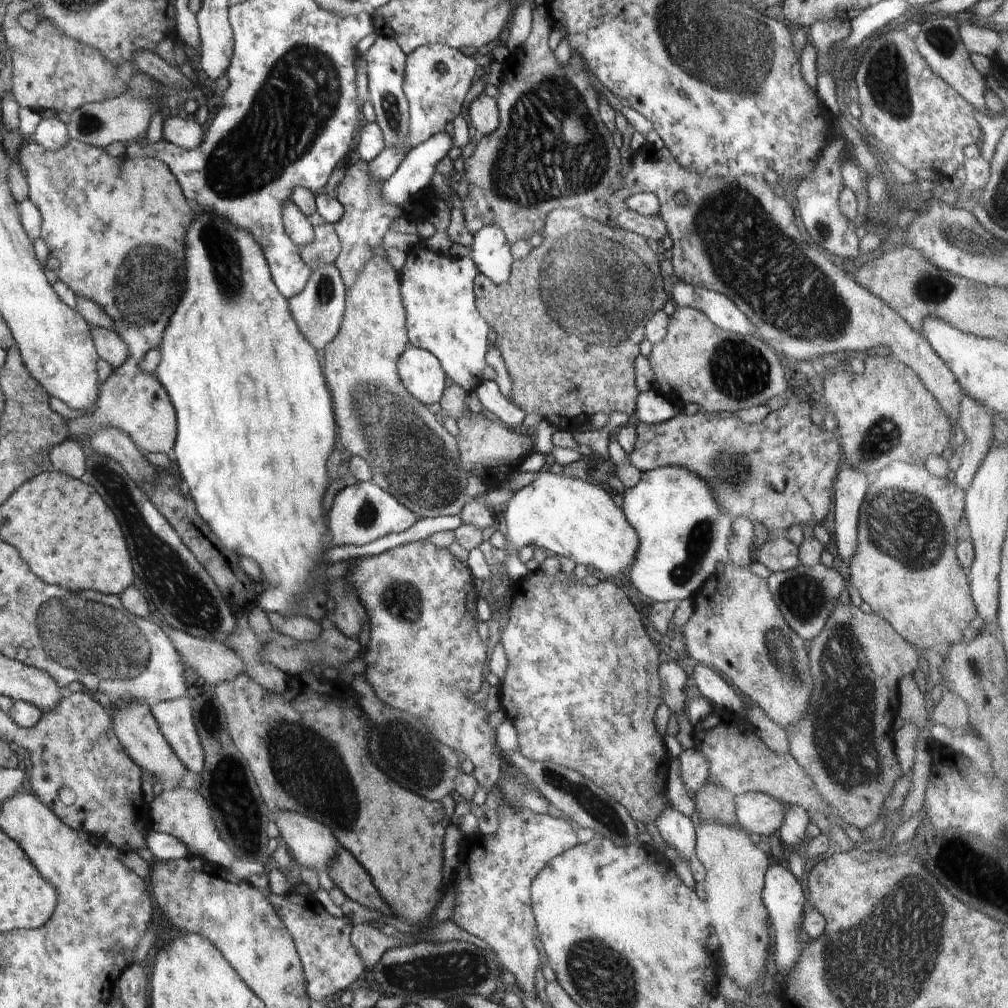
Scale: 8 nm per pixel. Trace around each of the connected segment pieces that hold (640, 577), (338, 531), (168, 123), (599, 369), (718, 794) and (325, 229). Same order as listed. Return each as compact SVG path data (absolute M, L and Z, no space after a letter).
M680 466L658 467L643 472L642 480L634 488L620 487L620 491L624 497L623 514L640 538L638 554L630 564L628 578L652 602L679 602L690 598L707 578L732 560L729 548L734 520L718 508L718 498L714 498L714 492L708 490L704 478L698 478L698 474Z
M372 481L345 486L334 498L332 510L328 512L328 529L332 533L333 546L364 546L388 534L400 534L410 529L419 518L398 502L394 496L376 486Z
M173 114L166 118L162 126L163 139L183 148L192 150L198 148L202 142L203 132L200 124L192 117Z
M556 208L548 214L543 228L542 244L530 250L530 254L524 260L513 260L510 276L504 284L494 284L490 278L486 278L482 272L474 279L474 294L478 312L486 320L486 324L492 330L492 345L504 360L506 370L512 380L512 402L517 404L526 414L538 414L541 418L555 425L556 430L567 430L574 433L582 429L589 419L597 412L610 414L616 410L631 415L636 410L636 398L639 390L635 383L634 362L640 355L640 344L645 339L645 324L653 314L662 311L668 301L664 291L660 273L660 263L656 255L646 244L643 236L623 228L612 228L597 220L584 217L574 210Z
M706 782L695 796L695 808L699 813L700 820L716 820L724 826L737 825L736 806L734 806L735 794L730 794L726 788Z
M322 223L314 227L314 242L308 246L300 246L300 256L305 263L308 263L310 270L322 268L324 264L334 264L340 254L340 240L330 223Z

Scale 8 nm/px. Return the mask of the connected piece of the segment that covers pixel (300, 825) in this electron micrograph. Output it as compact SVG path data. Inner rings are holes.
M280 810L271 821L276 823L291 856L302 866L324 864L328 867L341 846L330 828L304 814Z

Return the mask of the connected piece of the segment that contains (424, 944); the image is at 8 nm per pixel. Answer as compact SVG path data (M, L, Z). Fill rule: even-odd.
M462 940L420 941L402 947L397 944L384 952L372 971L383 995L411 997L416 1001L426 998L445 1001L458 994L490 999L498 997L502 990L503 970L496 954Z

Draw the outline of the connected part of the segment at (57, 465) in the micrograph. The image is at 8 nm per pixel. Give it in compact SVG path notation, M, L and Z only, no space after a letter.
M69 436L64 442L53 446L49 452L53 468L80 479L86 470L86 456L76 438Z

